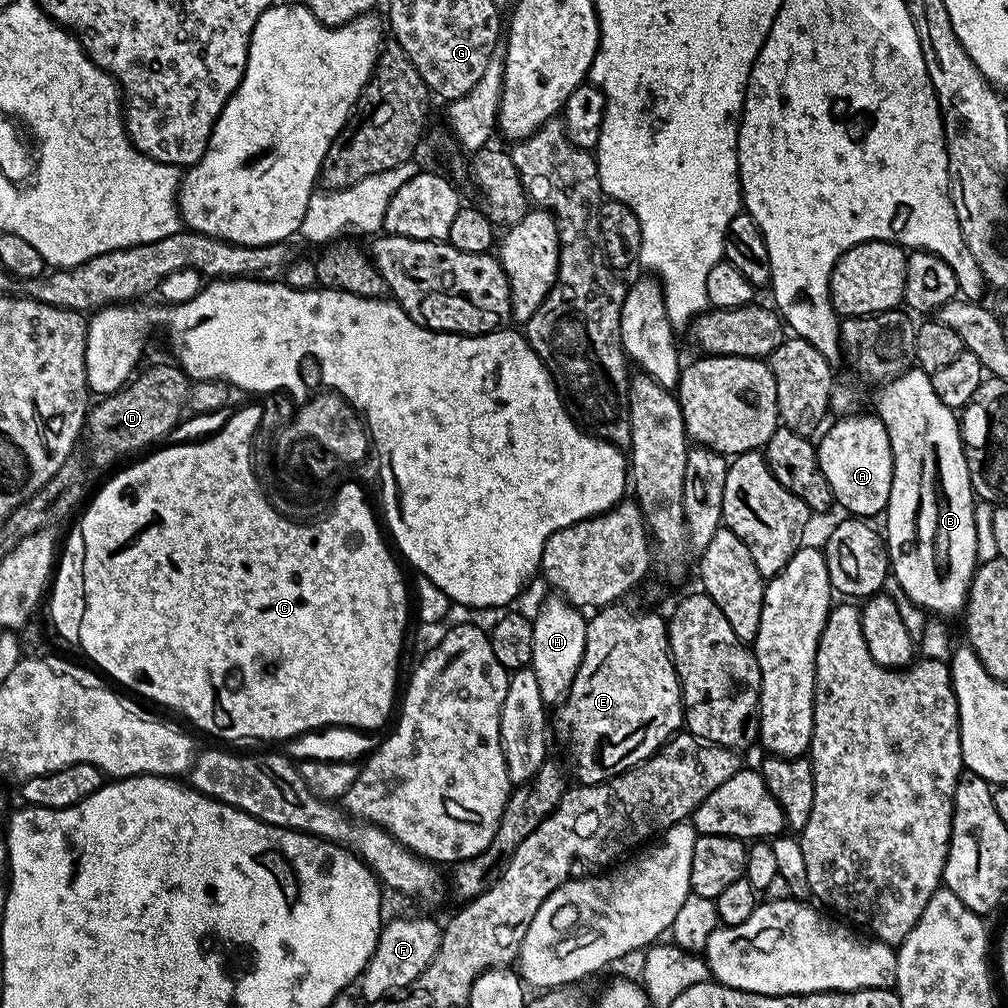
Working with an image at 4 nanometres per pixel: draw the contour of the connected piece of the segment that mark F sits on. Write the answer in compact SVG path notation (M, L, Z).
M400 916L383 925L370 962L358 981L360 992L368 1002L382 1000L408 988L434 962L440 949L441 925L424 916Z

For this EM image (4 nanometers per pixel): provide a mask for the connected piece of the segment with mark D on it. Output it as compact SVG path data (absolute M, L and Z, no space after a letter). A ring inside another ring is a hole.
M160 364L149 372L141 371L120 391L105 395L91 405L86 421L86 440L88 436L88 456L98 467L104 468L119 456L162 439L179 422L180 411L186 408L190 378L183 368L172 364Z

